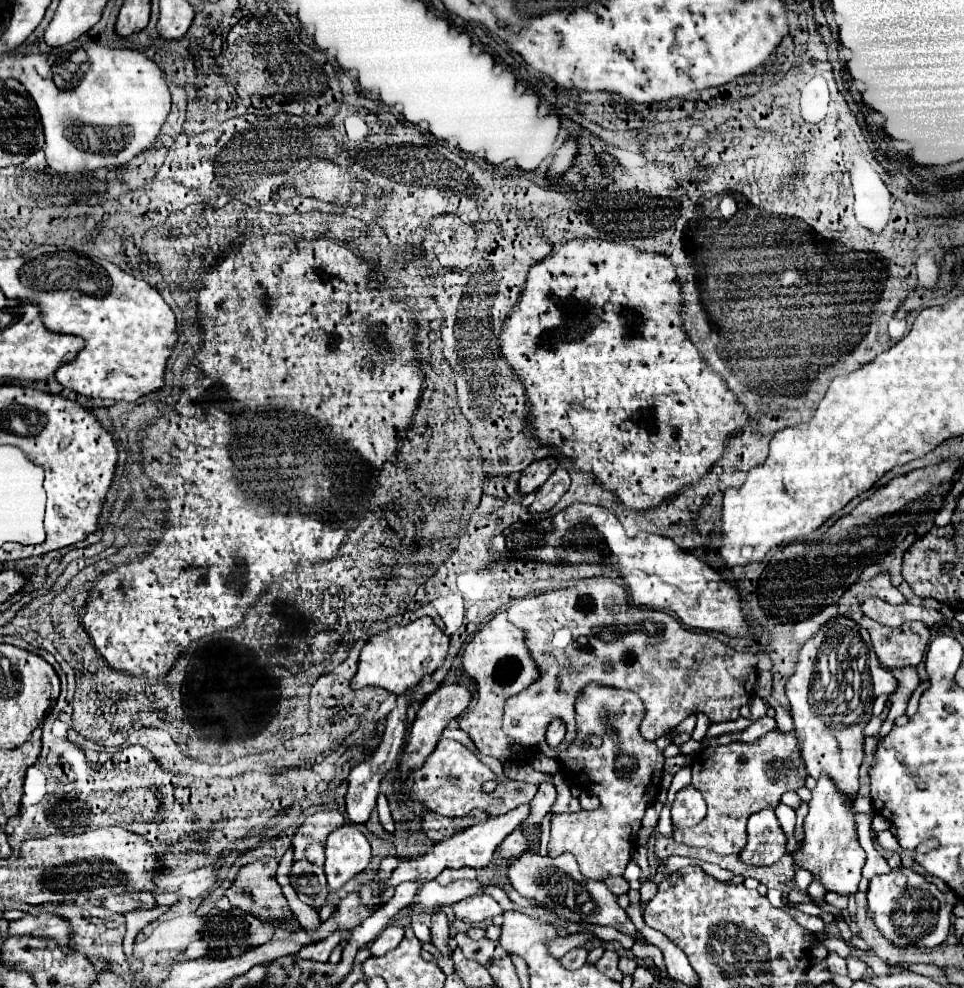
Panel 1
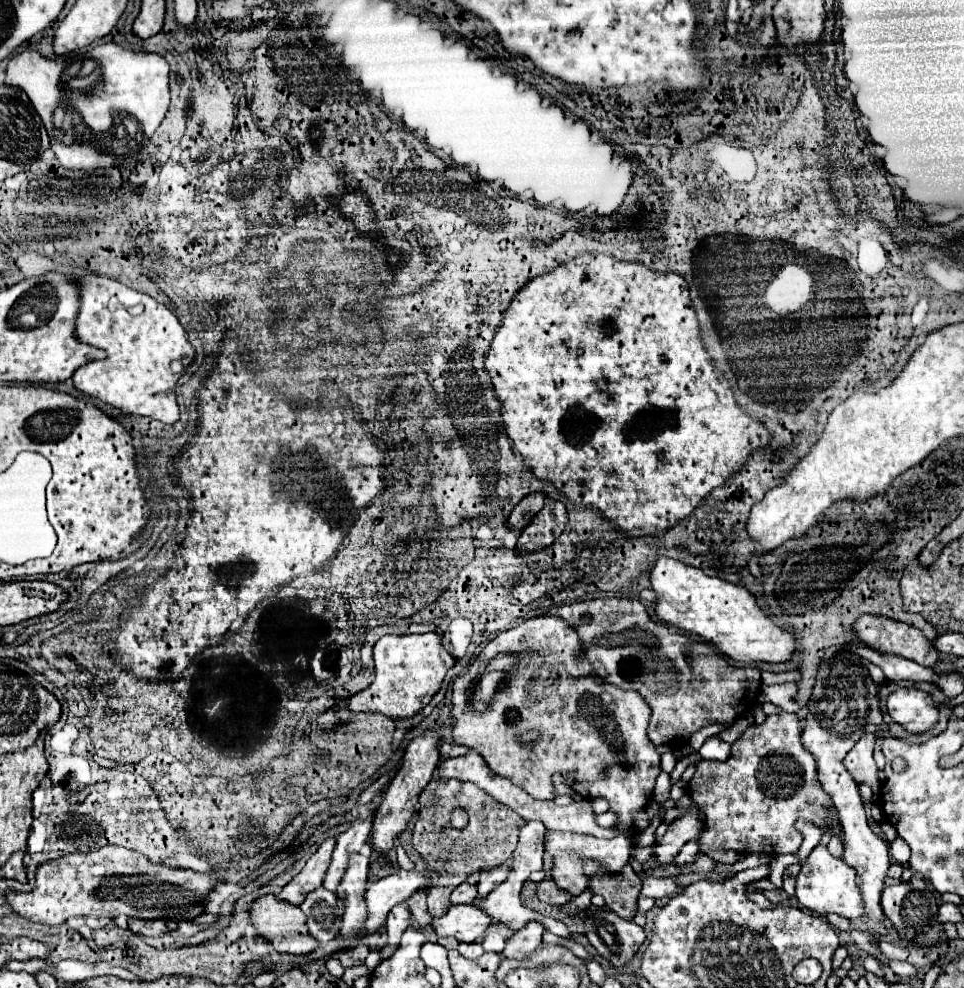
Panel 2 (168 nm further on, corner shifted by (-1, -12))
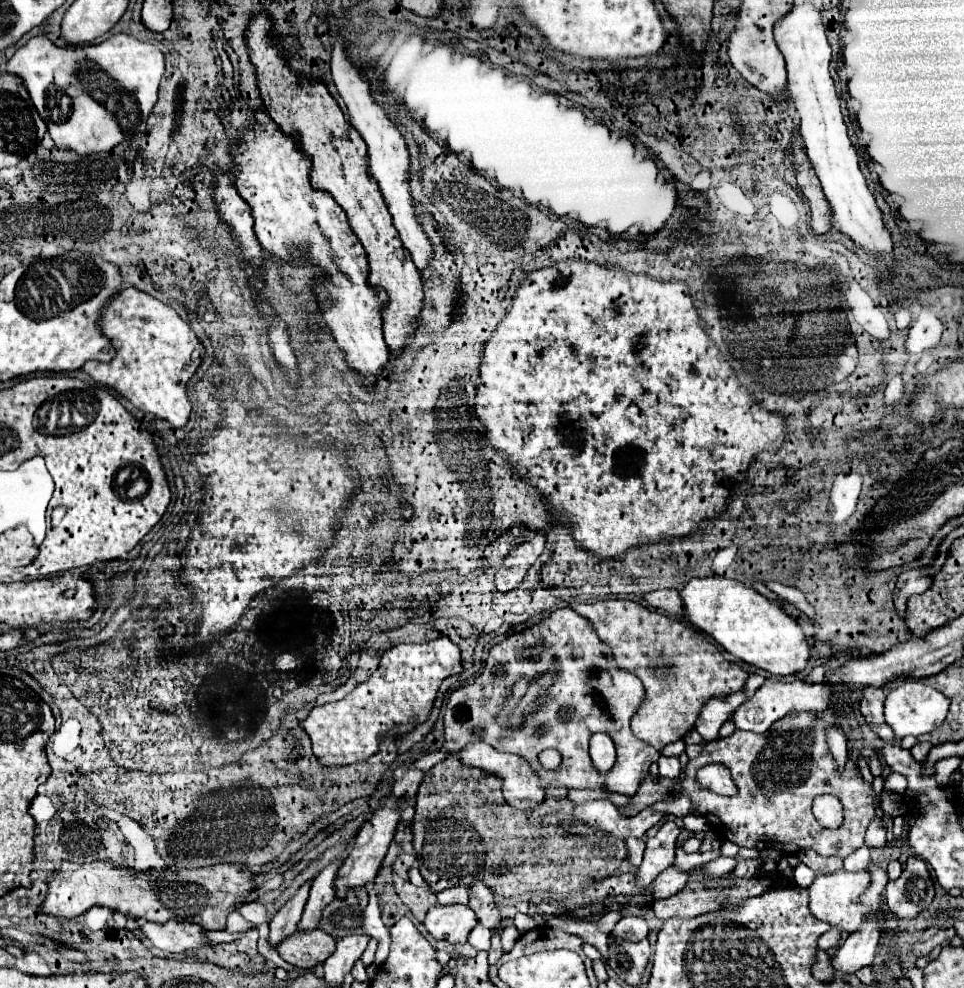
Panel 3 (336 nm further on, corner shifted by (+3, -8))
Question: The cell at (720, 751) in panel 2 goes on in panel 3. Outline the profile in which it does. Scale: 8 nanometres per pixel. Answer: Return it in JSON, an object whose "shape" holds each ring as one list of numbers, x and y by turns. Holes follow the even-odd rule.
{"shape":[[751,675,739,693,733,693,729,699,713,699,711,703,705,703,705,707,701,707,701,715,695,723,695,729,701,733,701,737,705,741,715,741,719,727,727,719,725,713,733,713,745,699,751,697,751,693,755,693,755,689,763,681,765,679,761,675]]}

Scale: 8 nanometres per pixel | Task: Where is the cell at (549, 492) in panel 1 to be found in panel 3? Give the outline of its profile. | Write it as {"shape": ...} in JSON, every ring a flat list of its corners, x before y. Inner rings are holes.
{"shape":[[533,533,533,539,521,543,519,547,513,547,513,551,505,557,503,565,495,573,495,589,501,593,509,593,517,589,529,567,535,563,535,559,545,549,545,533]]}

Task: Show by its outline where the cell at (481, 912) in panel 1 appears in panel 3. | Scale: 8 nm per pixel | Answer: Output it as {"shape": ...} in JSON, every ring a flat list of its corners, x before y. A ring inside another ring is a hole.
{"shape":[[435,905,427,911,423,925,435,939,457,945,467,941,469,931,477,925,477,917,467,905]]}

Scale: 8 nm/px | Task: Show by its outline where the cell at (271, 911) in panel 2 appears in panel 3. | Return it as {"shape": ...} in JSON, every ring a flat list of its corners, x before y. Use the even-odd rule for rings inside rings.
{"shape":[[309,931,309,933,295,933,285,939,277,951,279,955,293,963,299,969,313,969,315,965,325,963,325,959,333,953,335,939,325,931]]}

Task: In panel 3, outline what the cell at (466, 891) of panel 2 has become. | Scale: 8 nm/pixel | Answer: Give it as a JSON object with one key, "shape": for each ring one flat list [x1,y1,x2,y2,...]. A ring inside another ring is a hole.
{"shape":[[457,885,457,887,451,887,451,889,439,891,437,901,439,901,439,905,457,905,457,903,467,905,467,887]]}

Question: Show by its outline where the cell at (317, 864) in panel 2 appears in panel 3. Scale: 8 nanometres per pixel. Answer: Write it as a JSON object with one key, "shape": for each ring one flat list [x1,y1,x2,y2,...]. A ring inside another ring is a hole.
{"shape":[[305,883,293,899,289,899,281,909,279,913,271,919,269,923,269,945,273,949,277,949,277,945,281,945,281,941,285,941,287,937,291,937,297,929,297,921,301,919,301,913,303,913,303,907,305,907,305,899,309,897,309,887,311,883]]}

